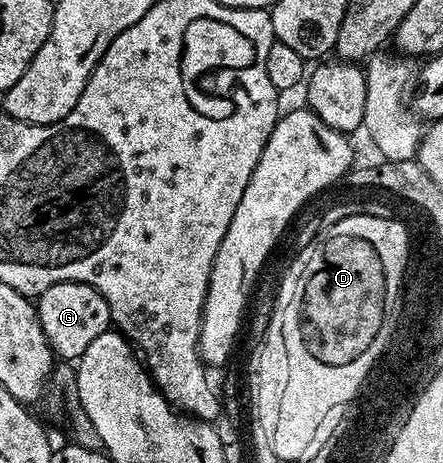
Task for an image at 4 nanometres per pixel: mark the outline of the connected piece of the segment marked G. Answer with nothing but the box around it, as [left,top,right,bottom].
[35,282,111,362]

